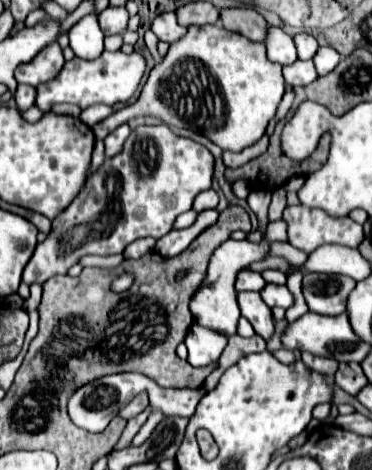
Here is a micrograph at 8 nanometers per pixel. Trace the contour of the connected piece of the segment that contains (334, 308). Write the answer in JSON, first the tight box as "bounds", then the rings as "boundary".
{"bounds":[303,274,355,316],"boundary":[[[311,274],[303,276],[303,296],[311,312],[337,316],[347,310],[347,296],[355,288],[355,280],[335,274]]]}

